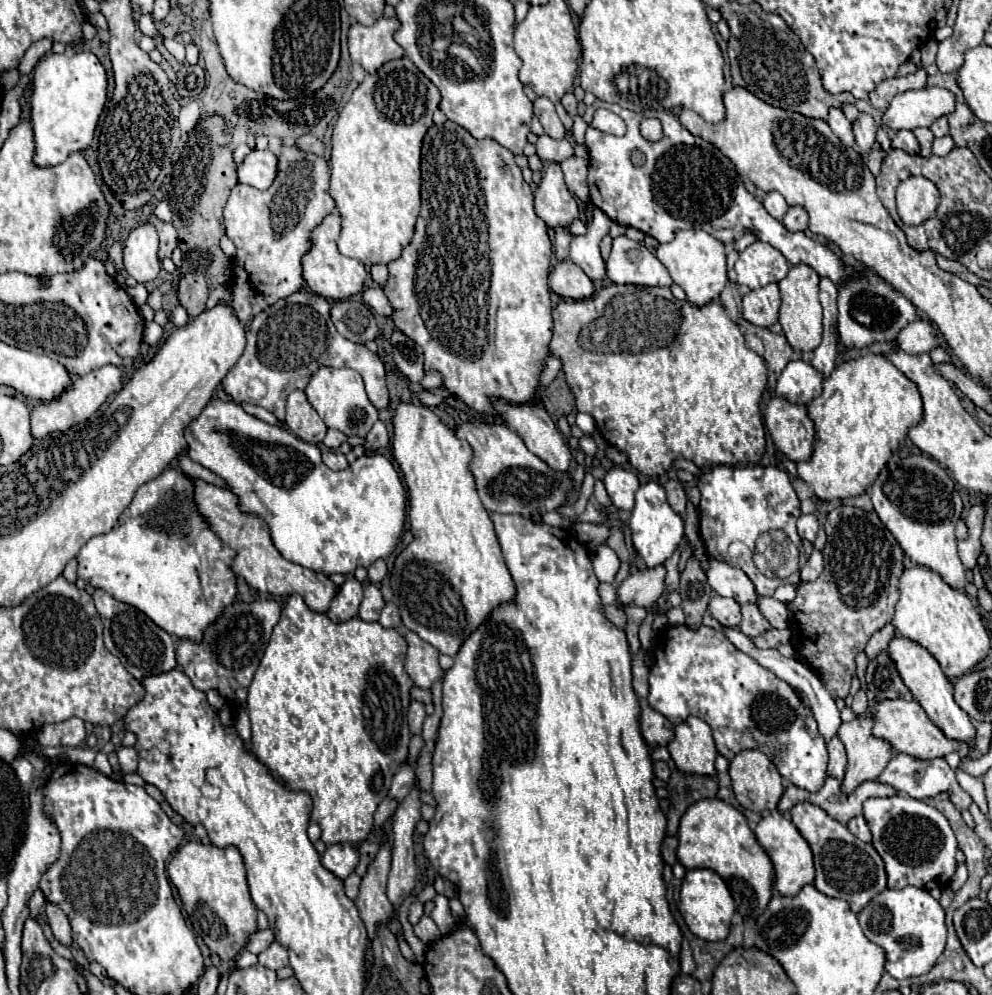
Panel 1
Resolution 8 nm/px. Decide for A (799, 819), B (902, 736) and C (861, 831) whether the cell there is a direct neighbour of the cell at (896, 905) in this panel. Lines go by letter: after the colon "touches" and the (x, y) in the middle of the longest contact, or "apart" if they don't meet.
A: touches (871, 899)
B: apart
C: apart

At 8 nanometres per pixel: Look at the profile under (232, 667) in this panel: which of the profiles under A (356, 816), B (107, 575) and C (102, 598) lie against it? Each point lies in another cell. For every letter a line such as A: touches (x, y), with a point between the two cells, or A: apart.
A: touches (263, 654)
B: touches (206, 625)
C: touches (174, 652)

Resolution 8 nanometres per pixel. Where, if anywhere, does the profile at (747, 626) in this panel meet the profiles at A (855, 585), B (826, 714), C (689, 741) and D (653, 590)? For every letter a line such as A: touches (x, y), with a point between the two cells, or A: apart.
A: apart
B: touches (745, 633)
C: apart
D: apart

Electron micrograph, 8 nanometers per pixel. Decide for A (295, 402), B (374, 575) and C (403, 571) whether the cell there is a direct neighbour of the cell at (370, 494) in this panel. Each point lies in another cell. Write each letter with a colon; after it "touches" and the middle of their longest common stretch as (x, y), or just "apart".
A: touches (299, 436)
B: touches (375, 560)
C: touches (404, 486)

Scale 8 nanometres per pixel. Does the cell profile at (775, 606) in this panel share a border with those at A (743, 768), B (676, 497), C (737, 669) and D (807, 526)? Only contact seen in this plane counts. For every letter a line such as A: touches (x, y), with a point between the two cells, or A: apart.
A: apart
B: apart
C: apart
D: apart

